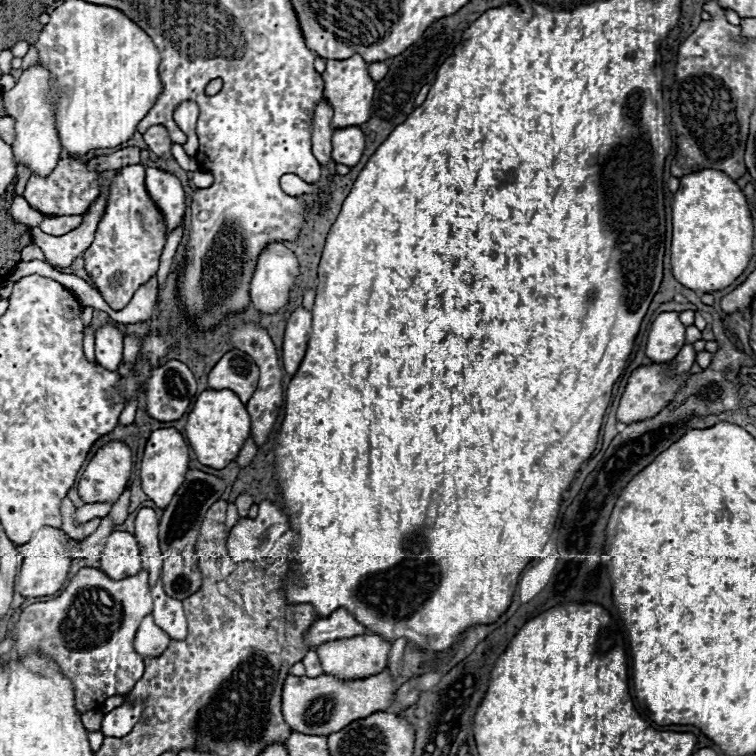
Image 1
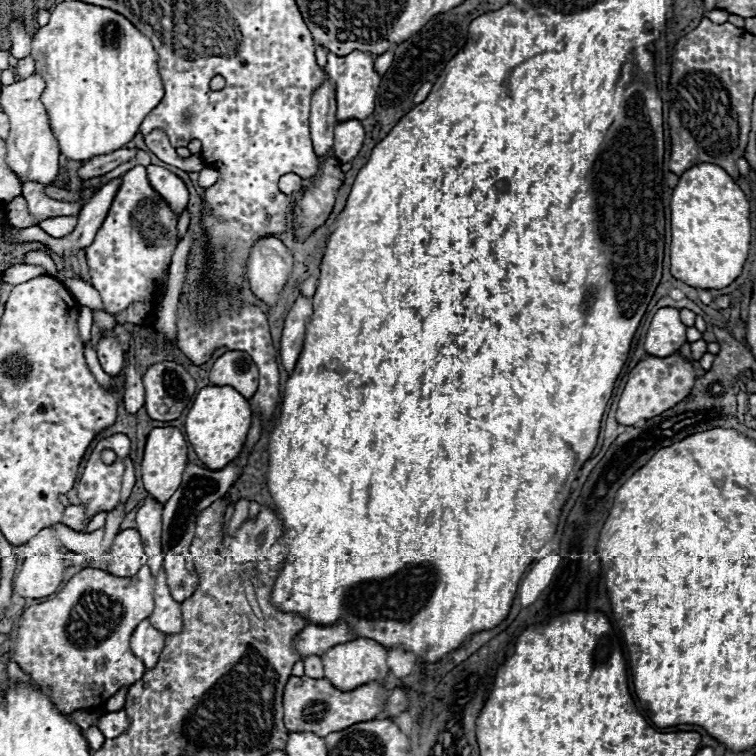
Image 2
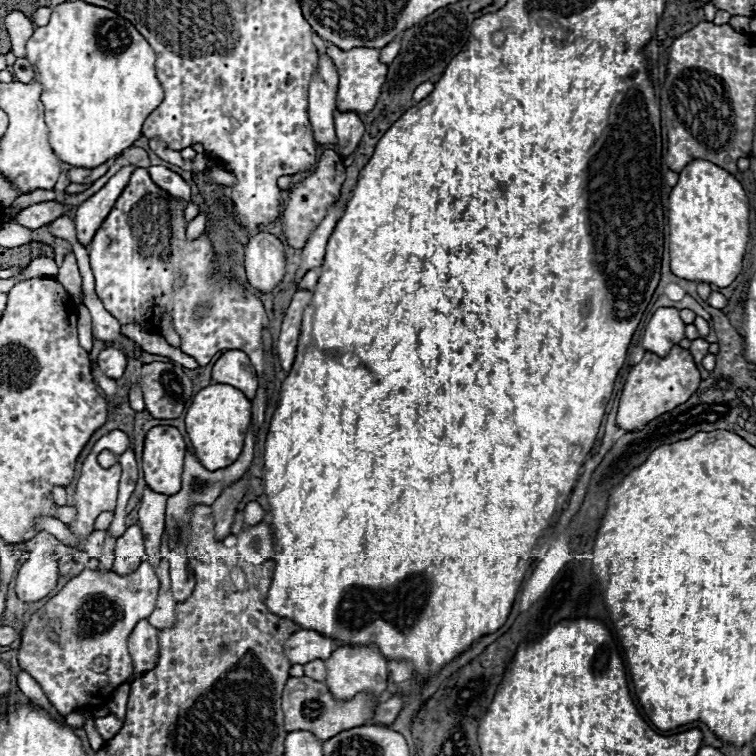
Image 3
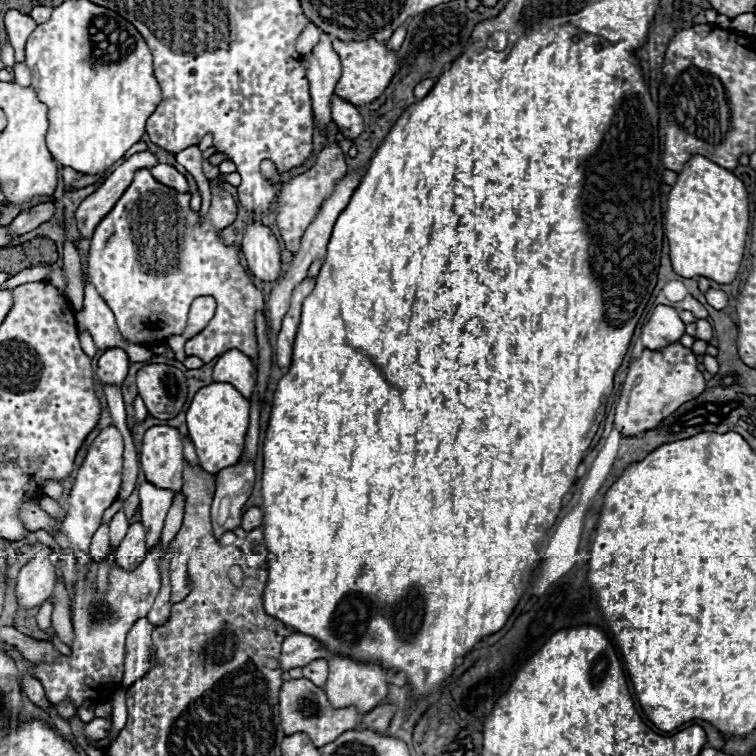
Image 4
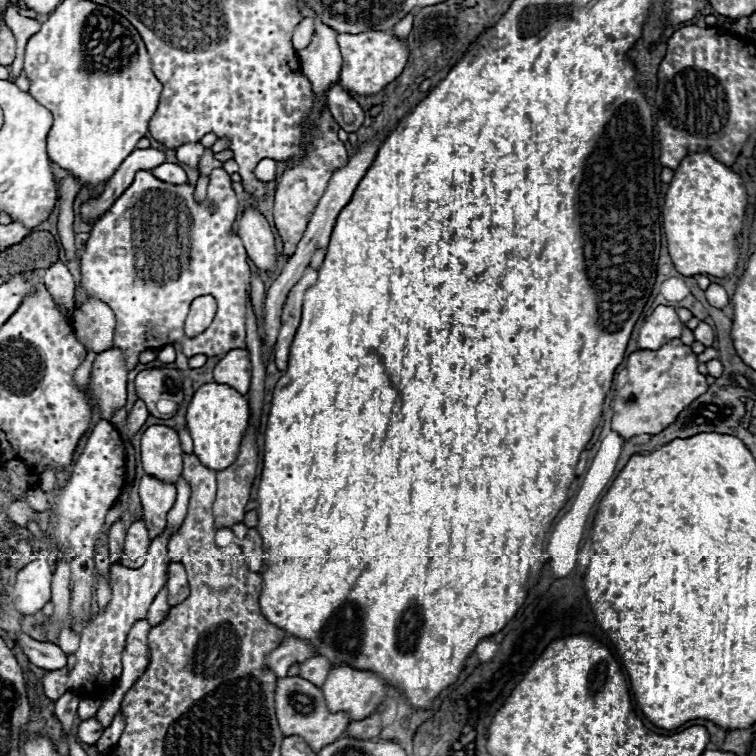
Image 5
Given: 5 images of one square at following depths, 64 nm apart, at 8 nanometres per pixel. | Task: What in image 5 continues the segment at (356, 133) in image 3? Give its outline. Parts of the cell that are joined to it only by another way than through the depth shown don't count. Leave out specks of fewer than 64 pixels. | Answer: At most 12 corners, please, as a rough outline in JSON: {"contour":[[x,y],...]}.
{"contour":[[334,84],[326,98],[328,110],[346,132],[364,122],[360,104]]}

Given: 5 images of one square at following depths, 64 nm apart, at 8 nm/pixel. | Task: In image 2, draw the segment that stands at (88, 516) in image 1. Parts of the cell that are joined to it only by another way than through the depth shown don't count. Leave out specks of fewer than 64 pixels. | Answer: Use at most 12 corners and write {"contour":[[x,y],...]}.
{"contour":[[66,506],[62,522],[72,530],[84,526],[84,508]]}

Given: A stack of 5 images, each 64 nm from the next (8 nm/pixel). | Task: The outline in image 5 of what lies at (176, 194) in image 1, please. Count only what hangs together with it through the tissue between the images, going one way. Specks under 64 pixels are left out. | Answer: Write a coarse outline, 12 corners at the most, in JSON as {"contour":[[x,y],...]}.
{"contour":[[164,162],[152,174],[170,184],[184,184],[186,172],[180,164]]}

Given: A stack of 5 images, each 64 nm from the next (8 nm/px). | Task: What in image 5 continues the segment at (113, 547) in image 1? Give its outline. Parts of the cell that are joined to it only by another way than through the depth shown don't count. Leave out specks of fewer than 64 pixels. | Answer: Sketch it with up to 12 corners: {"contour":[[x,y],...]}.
{"contour":[[138,520],[128,528],[124,566],[140,568],[150,548],[148,530]]}

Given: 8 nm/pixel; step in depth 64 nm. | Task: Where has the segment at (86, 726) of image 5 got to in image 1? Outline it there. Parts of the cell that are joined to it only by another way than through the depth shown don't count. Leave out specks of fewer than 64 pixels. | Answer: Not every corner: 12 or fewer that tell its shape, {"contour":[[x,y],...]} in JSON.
{"contour":[[128,702],[104,714],[104,736],[126,736],[142,706]]}

